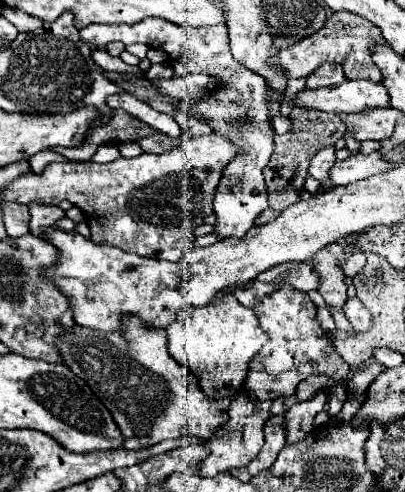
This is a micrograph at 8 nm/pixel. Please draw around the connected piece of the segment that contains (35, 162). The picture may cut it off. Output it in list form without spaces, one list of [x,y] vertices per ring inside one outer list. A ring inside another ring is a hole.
[[[46,149],[32,156],[29,159],[29,164],[35,173],[40,174],[49,163],[53,163],[56,161],[63,162],[68,160],[66,160],[66,158],[64,158],[63,156],[60,156],[59,154],[52,152],[52,150]]]

